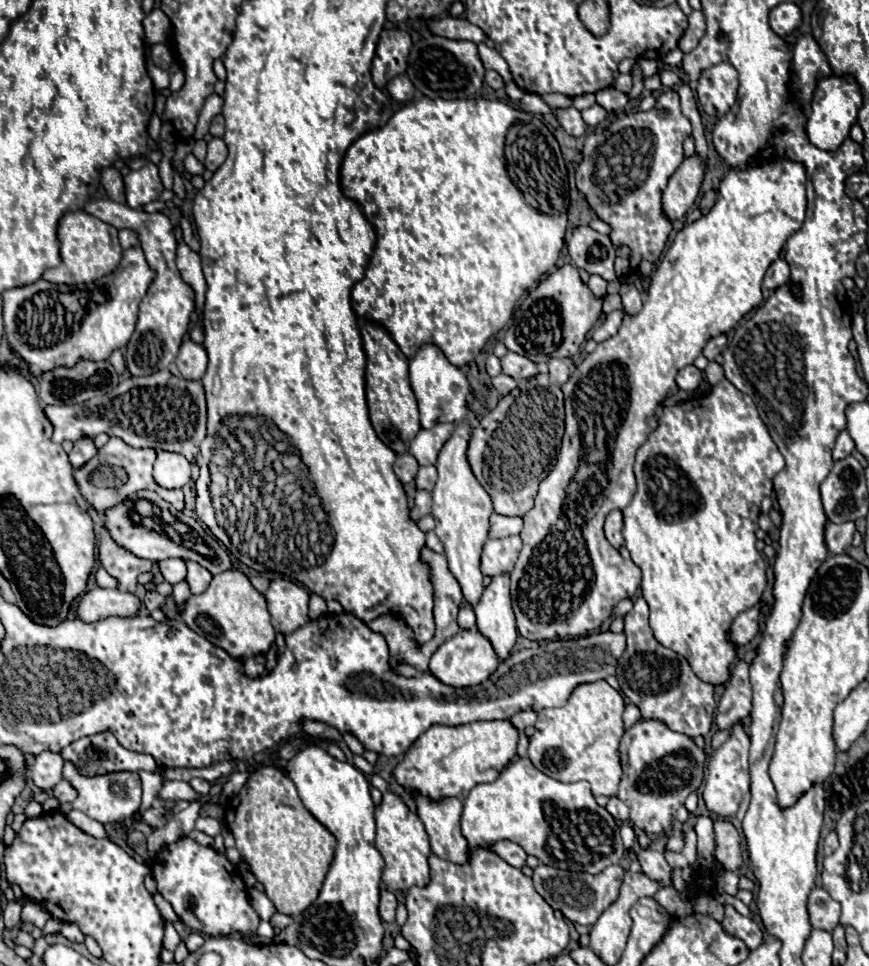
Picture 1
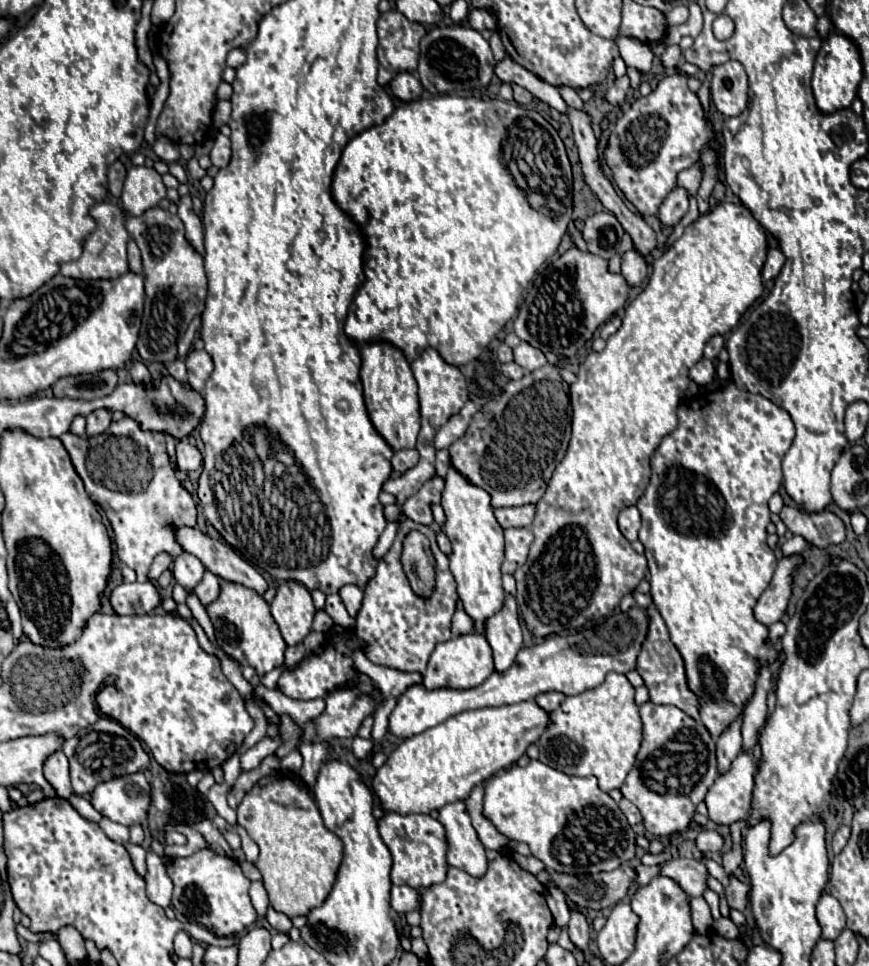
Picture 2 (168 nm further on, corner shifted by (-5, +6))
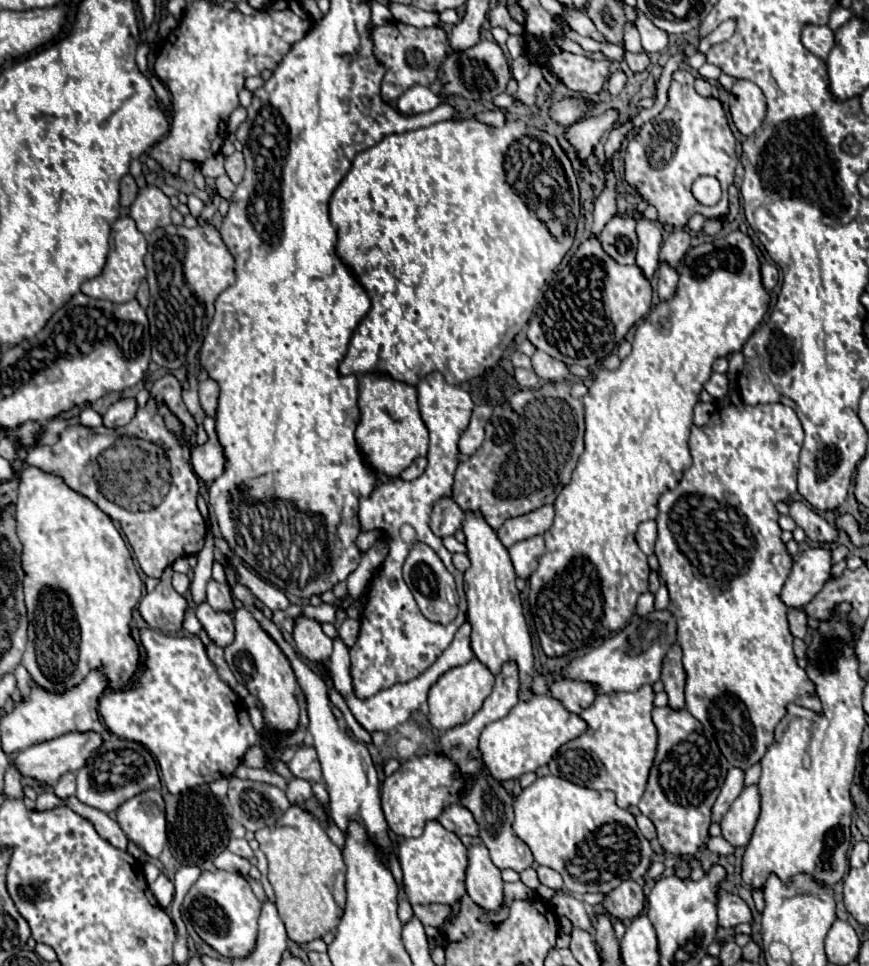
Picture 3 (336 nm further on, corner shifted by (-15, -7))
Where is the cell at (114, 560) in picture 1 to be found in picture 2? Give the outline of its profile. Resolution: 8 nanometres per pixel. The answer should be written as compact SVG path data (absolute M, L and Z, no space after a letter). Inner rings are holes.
M125 415L121 421L111 423L111 429L105 435L81 437L67 431L59 439L65 445L77 475L83 479L89 497L105 511L107 519L111 521L117 555L125 565L135 569L137 581L147 581L149 567L155 555L161 551L167 551L173 557L183 553L173 527L195 527L197 505L177 481L169 465L165 437L161 433L143 431L135 419Z

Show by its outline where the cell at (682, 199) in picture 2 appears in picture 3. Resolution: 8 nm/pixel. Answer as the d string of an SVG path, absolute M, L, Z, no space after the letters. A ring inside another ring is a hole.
M675 228L675 230L667 236L667 240L663 242L659 256L661 256L661 260L665 260L665 262L669 262L673 268L677 268L679 262L683 260L683 256L685 256L685 252L689 250L689 246L691 246L689 230L687 230L687 228Z

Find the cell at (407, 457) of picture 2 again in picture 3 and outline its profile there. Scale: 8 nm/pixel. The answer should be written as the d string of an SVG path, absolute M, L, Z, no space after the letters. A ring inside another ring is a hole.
M417 458L417 460L401 474L401 478L403 478L403 480L415 480L415 478L419 478L419 476L425 472L425 468L427 468L427 460L425 460L425 458Z

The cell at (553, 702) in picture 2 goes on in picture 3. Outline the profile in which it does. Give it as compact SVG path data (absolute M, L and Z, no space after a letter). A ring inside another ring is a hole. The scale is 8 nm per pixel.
M553 680L551 696L555 700L559 700L563 704L563 708L567 708L567 712L577 714L577 712L585 710L593 702L595 690L593 690L591 684L583 684L583 682Z

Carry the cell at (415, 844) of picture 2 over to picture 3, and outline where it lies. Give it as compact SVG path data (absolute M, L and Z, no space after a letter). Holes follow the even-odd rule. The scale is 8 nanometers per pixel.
M431 820L419 838L403 838L397 858L403 870L403 890L411 904L455 904L465 894L467 848L437 820Z

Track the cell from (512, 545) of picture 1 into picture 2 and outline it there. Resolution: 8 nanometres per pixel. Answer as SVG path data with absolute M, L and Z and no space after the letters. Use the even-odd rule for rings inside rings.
M505 529L505 561L501 571L515 573L527 559L529 545L533 541L533 533L529 529Z

